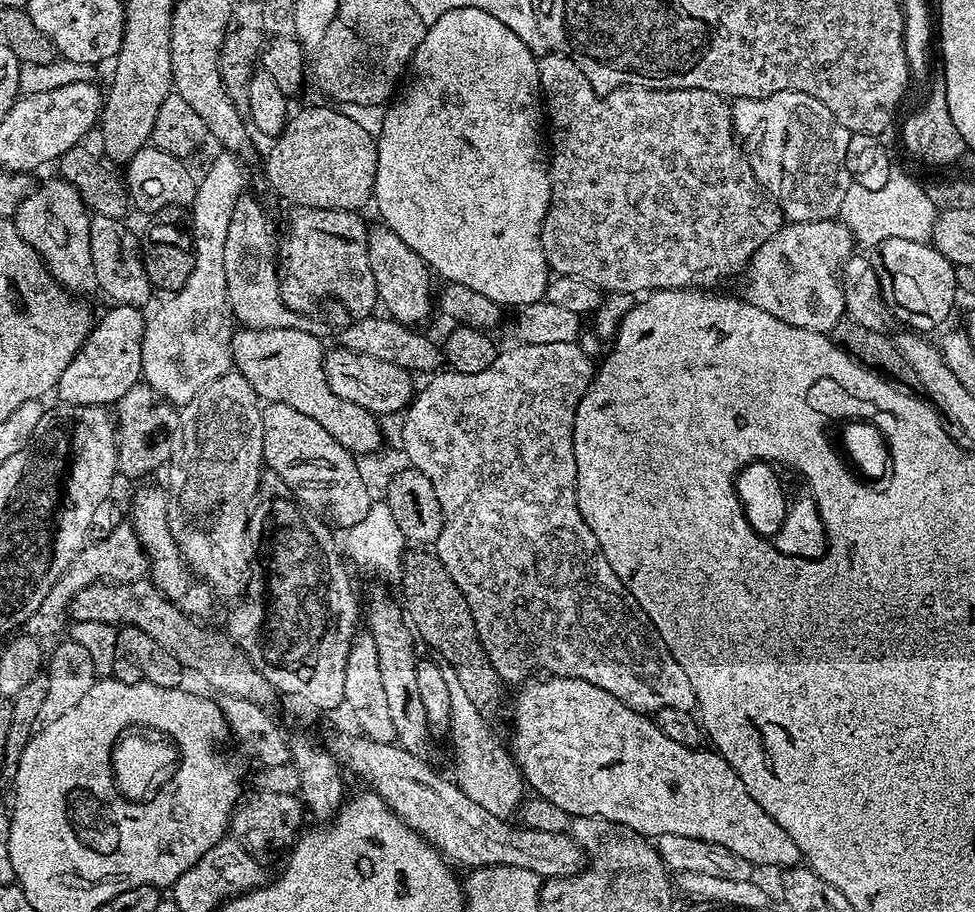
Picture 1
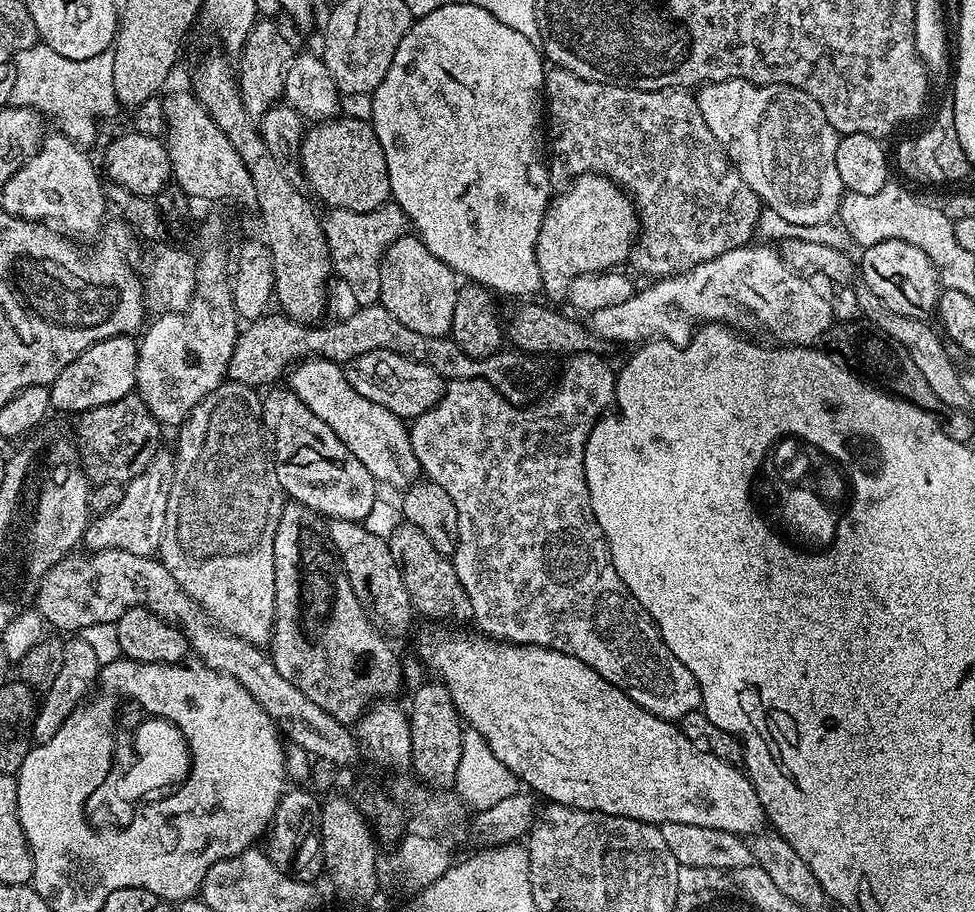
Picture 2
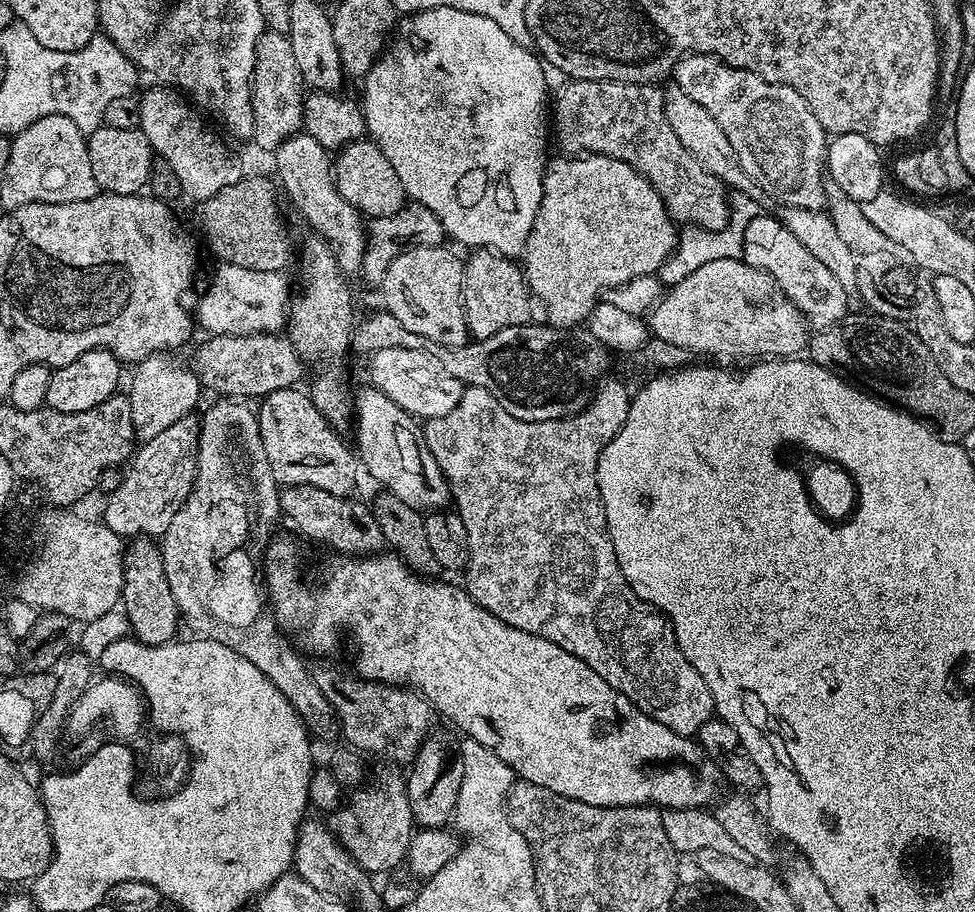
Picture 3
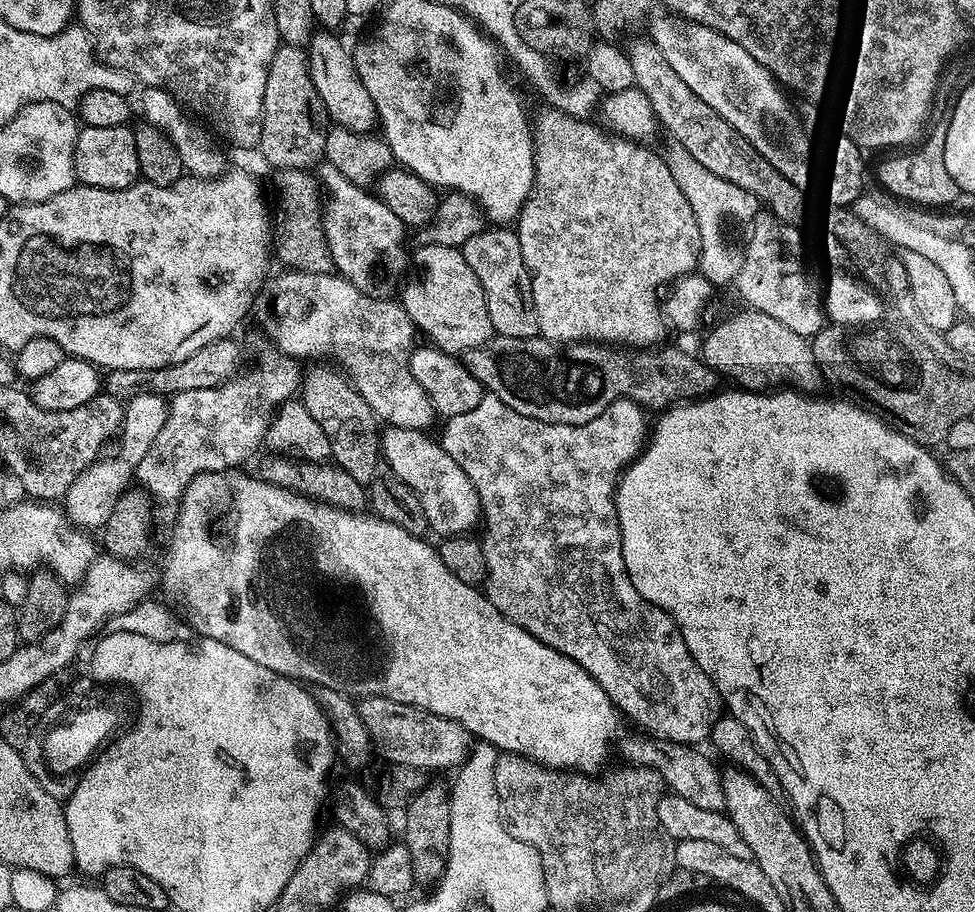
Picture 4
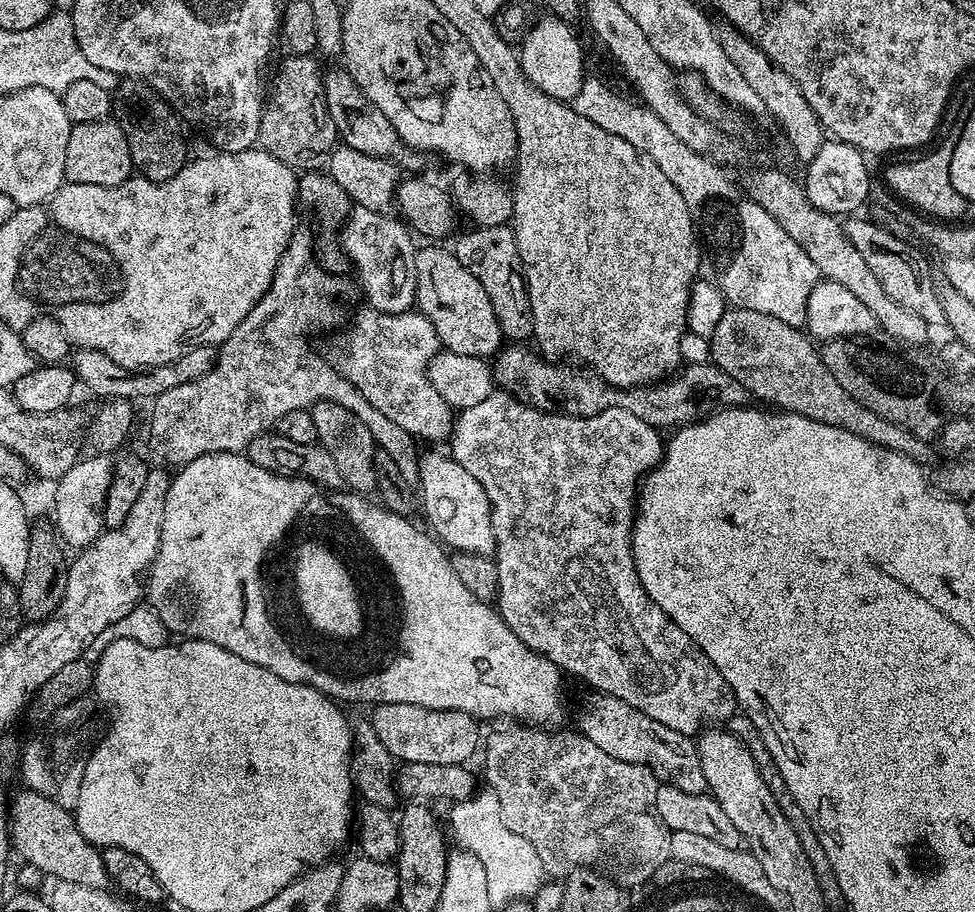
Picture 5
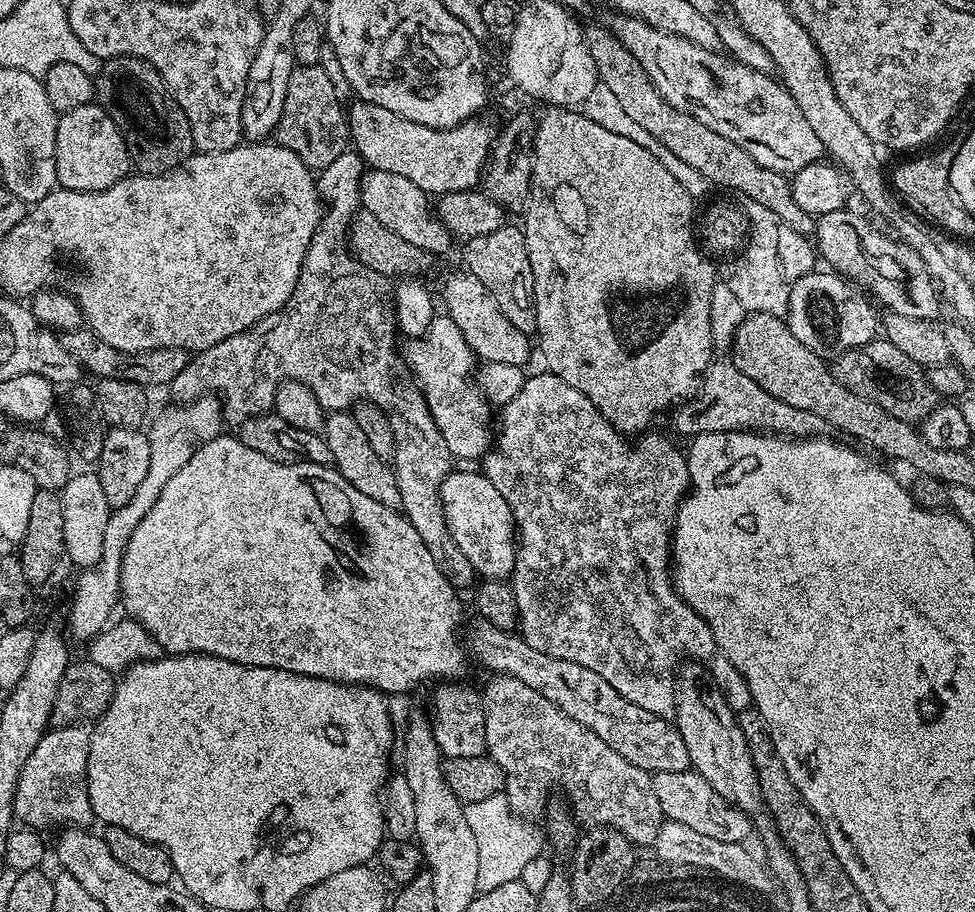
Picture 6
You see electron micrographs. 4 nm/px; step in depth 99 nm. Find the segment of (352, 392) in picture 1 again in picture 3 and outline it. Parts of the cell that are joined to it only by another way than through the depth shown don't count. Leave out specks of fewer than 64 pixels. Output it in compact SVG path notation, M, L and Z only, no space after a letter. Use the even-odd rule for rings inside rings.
M391 348L390 350L378 350L371 353L368 364L368 372L372 375L371 387L377 388L390 402L394 402L403 412L427 422L434 418L442 418L458 406L458 402L464 396L465 385L460 383L454 374L442 370L430 354L422 350L402 350Z

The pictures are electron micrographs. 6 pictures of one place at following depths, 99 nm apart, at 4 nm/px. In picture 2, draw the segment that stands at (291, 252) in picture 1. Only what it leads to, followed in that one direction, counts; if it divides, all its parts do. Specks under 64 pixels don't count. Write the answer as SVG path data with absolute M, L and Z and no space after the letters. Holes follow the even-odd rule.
M395 202L383 204L369 212L333 208L325 213L322 225L333 273L344 279L345 286L356 295L357 305L377 303L380 295L380 259L398 237L409 231L408 216Z

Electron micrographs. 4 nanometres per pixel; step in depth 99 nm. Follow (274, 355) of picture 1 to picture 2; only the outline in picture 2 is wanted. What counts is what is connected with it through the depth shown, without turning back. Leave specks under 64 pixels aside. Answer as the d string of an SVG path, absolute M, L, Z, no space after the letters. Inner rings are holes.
M314 356L307 360L301 360L291 369L290 387L338 438L370 470L370 474L381 485L393 484L397 490L403 490L409 484L417 483L422 473L420 463L412 449L410 428L401 417L395 416L386 406L378 406L378 402L370 402L370 398L362 398L358 390L354 390L348 384L344 376L344 368L332 360L323 360L320 356Z

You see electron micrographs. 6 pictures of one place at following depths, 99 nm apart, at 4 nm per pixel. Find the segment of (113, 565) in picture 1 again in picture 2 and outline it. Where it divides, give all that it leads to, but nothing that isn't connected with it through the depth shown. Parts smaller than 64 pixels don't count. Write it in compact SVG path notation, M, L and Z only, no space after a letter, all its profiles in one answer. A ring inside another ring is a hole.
M161 450L157 452L155 458L150 462L150 466L146 466L146 470L142 474L138 474L135 478L123 485L122 492L124 497L109 510L105 516L89 519L88 529L84 531L82 541L83 547L88 552L97 552L98 550L126 550L135 556L153 555L160 547L160 539L162 538L162 526L166 522L166 502L170 494L170 486L172 485L172 473L174 471L174 456L171 451Z

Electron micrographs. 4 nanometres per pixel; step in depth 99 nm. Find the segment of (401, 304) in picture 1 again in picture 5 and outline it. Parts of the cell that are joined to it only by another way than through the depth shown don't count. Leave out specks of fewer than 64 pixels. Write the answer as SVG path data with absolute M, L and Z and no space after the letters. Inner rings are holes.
M444 246L421 247L416 254L416 302L415 307L434 324L441 345L454 354L479 356L481 358L495 357L505 343L504 332L498 326L498 318L494 314L494 306L490 306L490 294L482 290L482 282L458 262L455 251L448 252Z

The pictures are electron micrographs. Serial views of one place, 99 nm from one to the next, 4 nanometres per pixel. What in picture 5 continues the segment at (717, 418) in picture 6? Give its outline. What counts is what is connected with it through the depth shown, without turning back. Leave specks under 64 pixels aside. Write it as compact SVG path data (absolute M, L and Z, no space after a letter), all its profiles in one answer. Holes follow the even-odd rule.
M524 346L501 347L491 361L492 375L495 383L509 396L515 397L524 405L539 408L541 412L553 411L552 400L565 416L594 416L611 407L622 407L635 417L642 418L646 426L657 430L675 430L684 428L687 424L696 424L724 408L745 407L750 400L746 387L713 362L685 363L664 381L638 388L616 388L607 384L590 367L577 366L572 362L553 362L532 352L527 352Z

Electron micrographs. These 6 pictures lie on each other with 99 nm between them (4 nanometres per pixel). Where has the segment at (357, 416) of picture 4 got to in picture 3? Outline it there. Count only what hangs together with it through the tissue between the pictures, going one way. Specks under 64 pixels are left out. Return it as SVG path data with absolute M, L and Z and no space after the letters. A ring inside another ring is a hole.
M308 234L304 245L299 245L300 276L304 285L291 297L286 335L305 365L316 367L312 385L306 388L329 426L344 434L354 420L354 392L348 389L348 372L344 369L344 355L352 348L352 292L348 289L345 273L340 271L332 248L322 237Z

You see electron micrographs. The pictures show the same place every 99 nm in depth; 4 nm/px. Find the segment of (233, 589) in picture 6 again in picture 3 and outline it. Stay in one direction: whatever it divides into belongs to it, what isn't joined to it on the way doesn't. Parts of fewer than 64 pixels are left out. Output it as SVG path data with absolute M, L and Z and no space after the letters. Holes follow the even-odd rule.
M284 536L267 545L264 558L266 580L266 596L270 601L270 615L276 621L277 628L284 636L294 641L297 649L303 650L309 657L329 656L329 661L345 660L351 671L361 680L373 680L379 684L394 684L403 686L411 691L419 692L437 713L440 712L456 728L461 728L467 739L486 746L486 750L494 750L506 766L510 766L519 779L534 782L538 786L546 786L554 794L564 796L568 800L586 802L590 806L603 808L625 808L635 804L655 806L661 810L665 808L704 808L717 799L716 791L722 785L722 777L716 763L701 750L695 739L678 734L662 722L650 718L638 706L634 706L610 682L606 682L582 658L562 650L562 646L554 646L547 638L538 638L534 634L526 634L526 630L518 630L506 622L502 622L490 610L478 606L474 598L463 587L455 588L452 584L443 584L436 578L425 578L417 574L395 554L369 554L366 556L350 556L347 554L336 558L336 561L321 574L320 580L307 580L304 568L300 565L300 552L290 537Z

